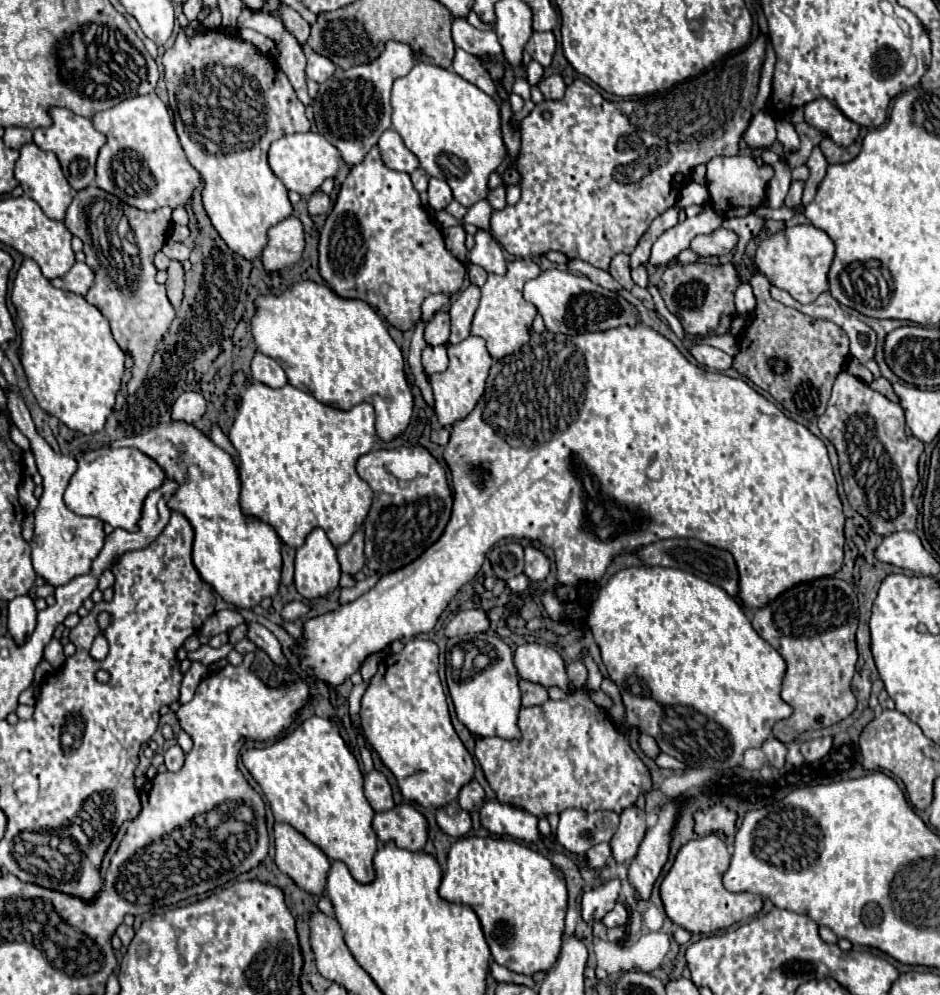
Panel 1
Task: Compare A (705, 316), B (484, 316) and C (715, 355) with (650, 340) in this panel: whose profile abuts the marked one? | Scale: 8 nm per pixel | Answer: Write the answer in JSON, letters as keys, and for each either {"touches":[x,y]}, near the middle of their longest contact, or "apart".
{"A":"apart","B":{"touches":[517,350]},"C":{"touches":[715,370]}}

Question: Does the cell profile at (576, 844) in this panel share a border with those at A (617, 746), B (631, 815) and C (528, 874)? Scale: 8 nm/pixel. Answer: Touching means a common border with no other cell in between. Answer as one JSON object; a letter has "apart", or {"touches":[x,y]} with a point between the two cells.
{"A":{"touches":[588,811]},"B":{"touches":[616,829]},"C":"apart"}

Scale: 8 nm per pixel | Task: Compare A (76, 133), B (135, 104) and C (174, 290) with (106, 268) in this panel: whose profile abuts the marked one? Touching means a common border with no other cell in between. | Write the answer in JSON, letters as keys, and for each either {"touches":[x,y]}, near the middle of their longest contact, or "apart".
{"A":{"touches":[83,188]},"B":{"touches":[129,203]},"C":{"touches":[167,297]}}

